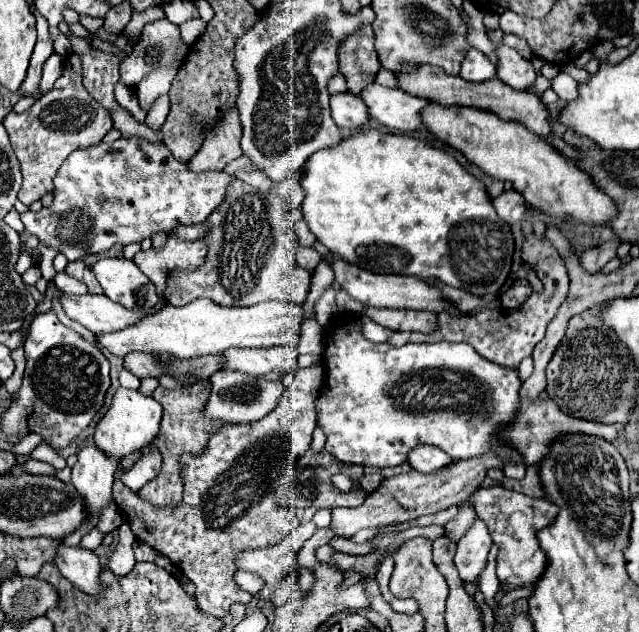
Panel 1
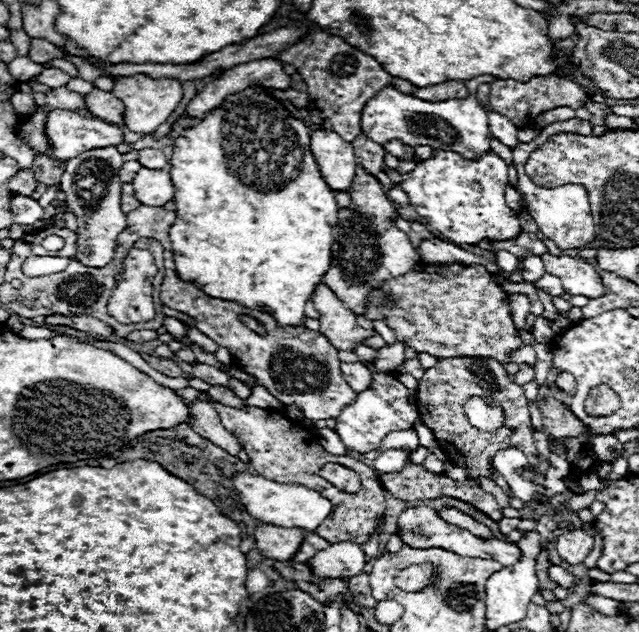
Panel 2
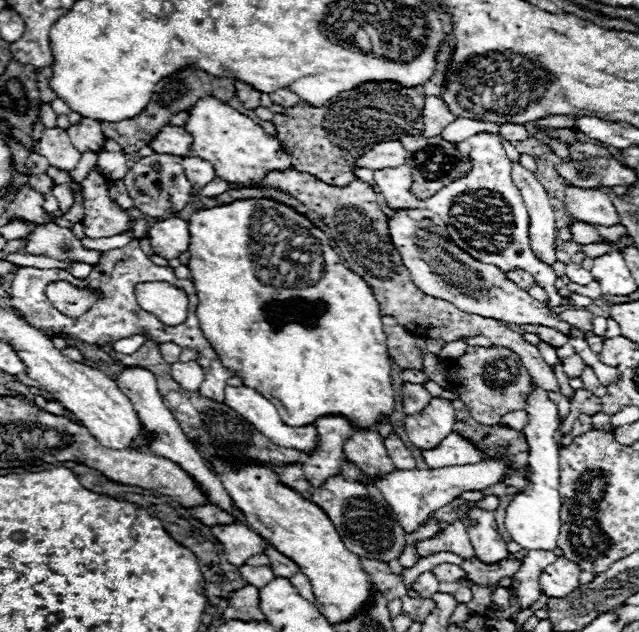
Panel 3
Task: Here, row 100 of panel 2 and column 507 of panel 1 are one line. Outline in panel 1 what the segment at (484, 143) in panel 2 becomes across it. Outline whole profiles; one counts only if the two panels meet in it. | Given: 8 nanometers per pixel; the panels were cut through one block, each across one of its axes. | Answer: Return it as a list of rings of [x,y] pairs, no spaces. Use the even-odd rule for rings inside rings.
[[[356,320],[334,322],[326,330],[324,366],[328,372],[326,386],[316,400],[316,426],[326,434],[326,452],[350,464],[386,468],[400,466],[408,460],[412,448],[430,444],[444,450],[454,460],[468,460],[482,454],[496,454],[504,462],[504,476],[522,480],[526,464],[520,452],[504,442],[502,432],[516,420],[520,408],[522,378],[518,370],[504,368],[484,360],[468,344],[404,344],[392,348],[390,344],[372,344],[356,332]]]

